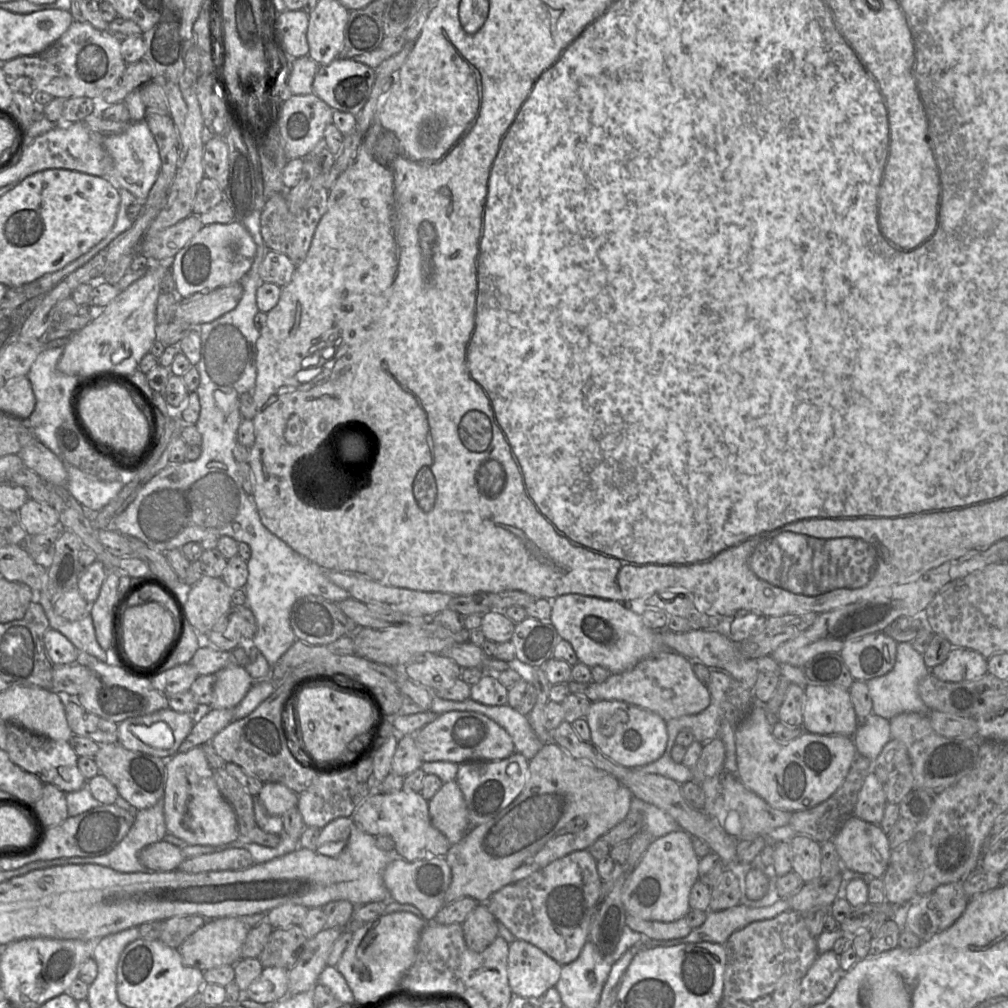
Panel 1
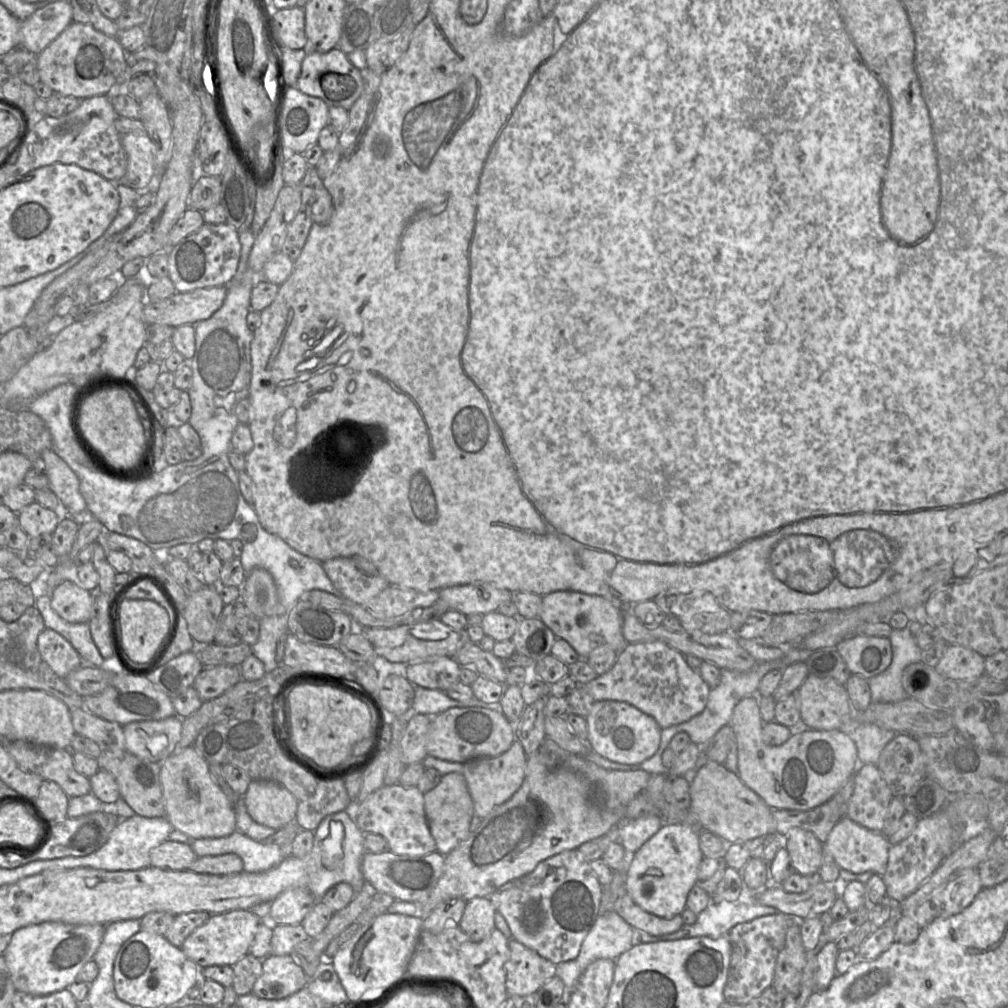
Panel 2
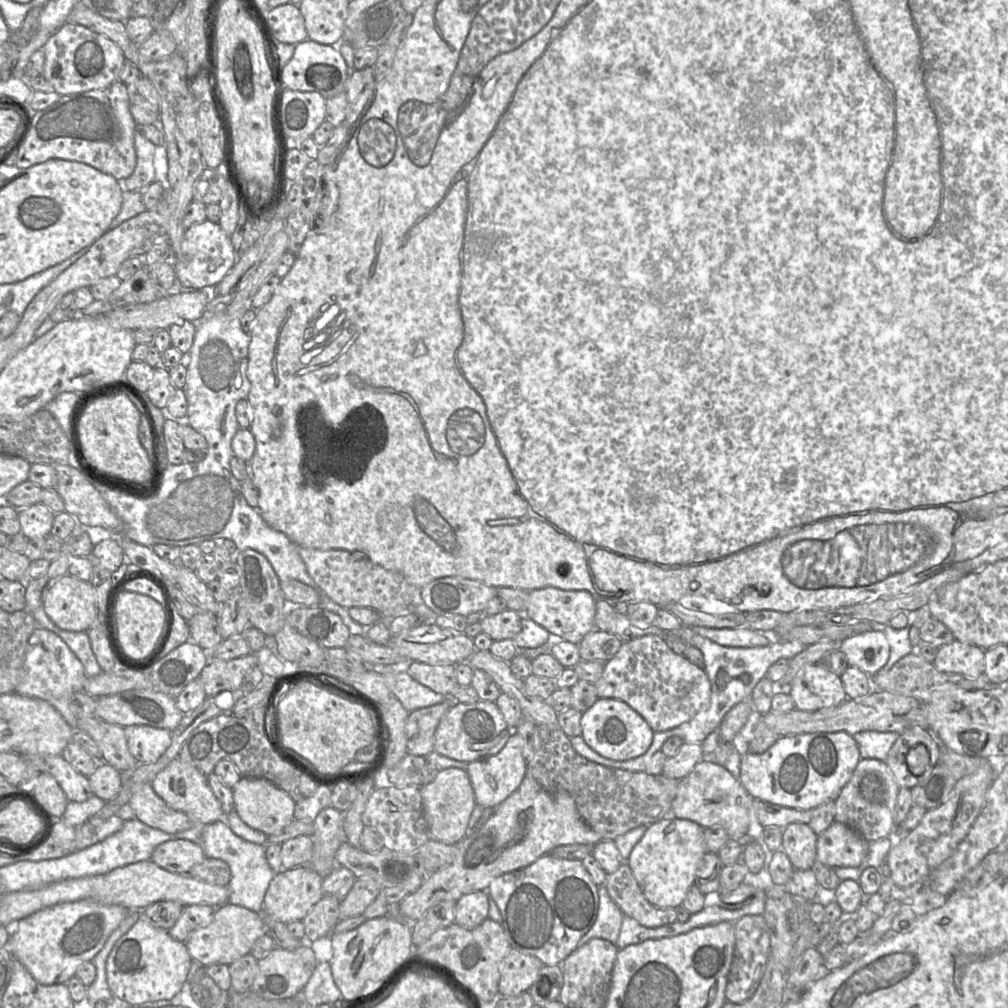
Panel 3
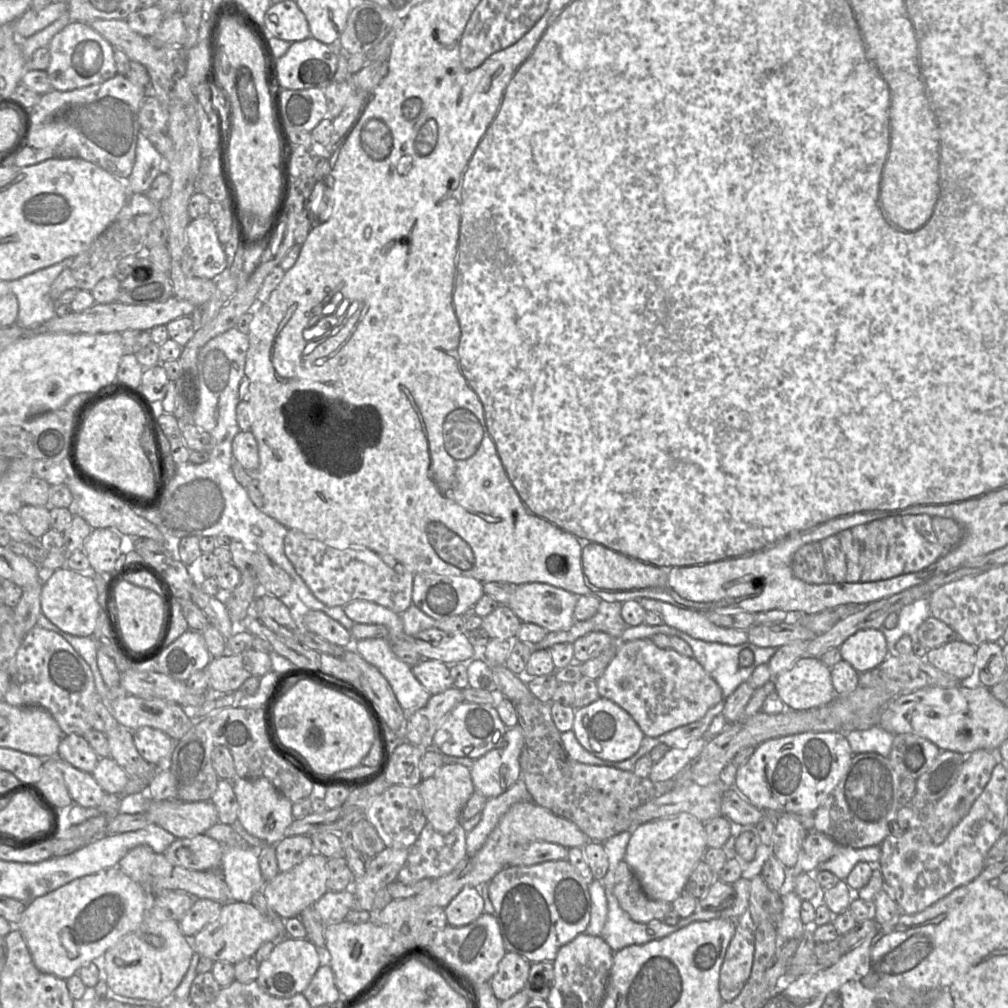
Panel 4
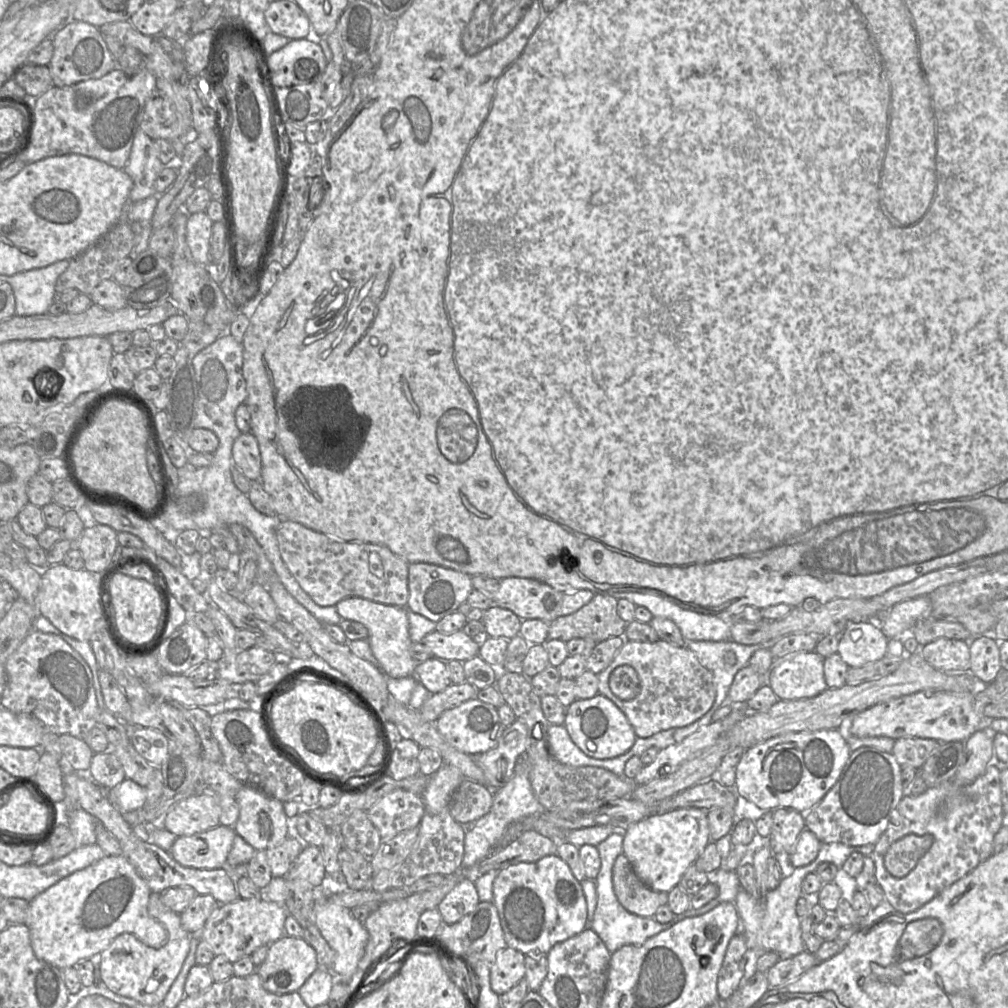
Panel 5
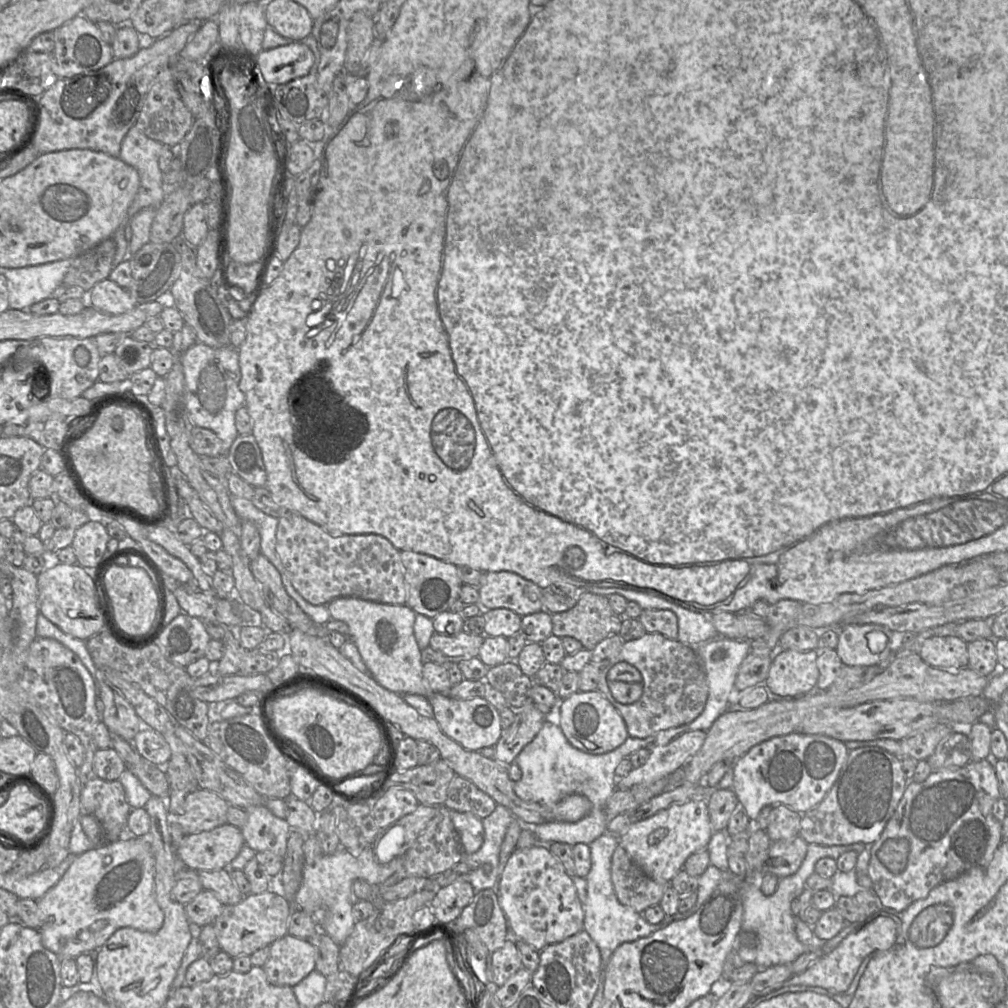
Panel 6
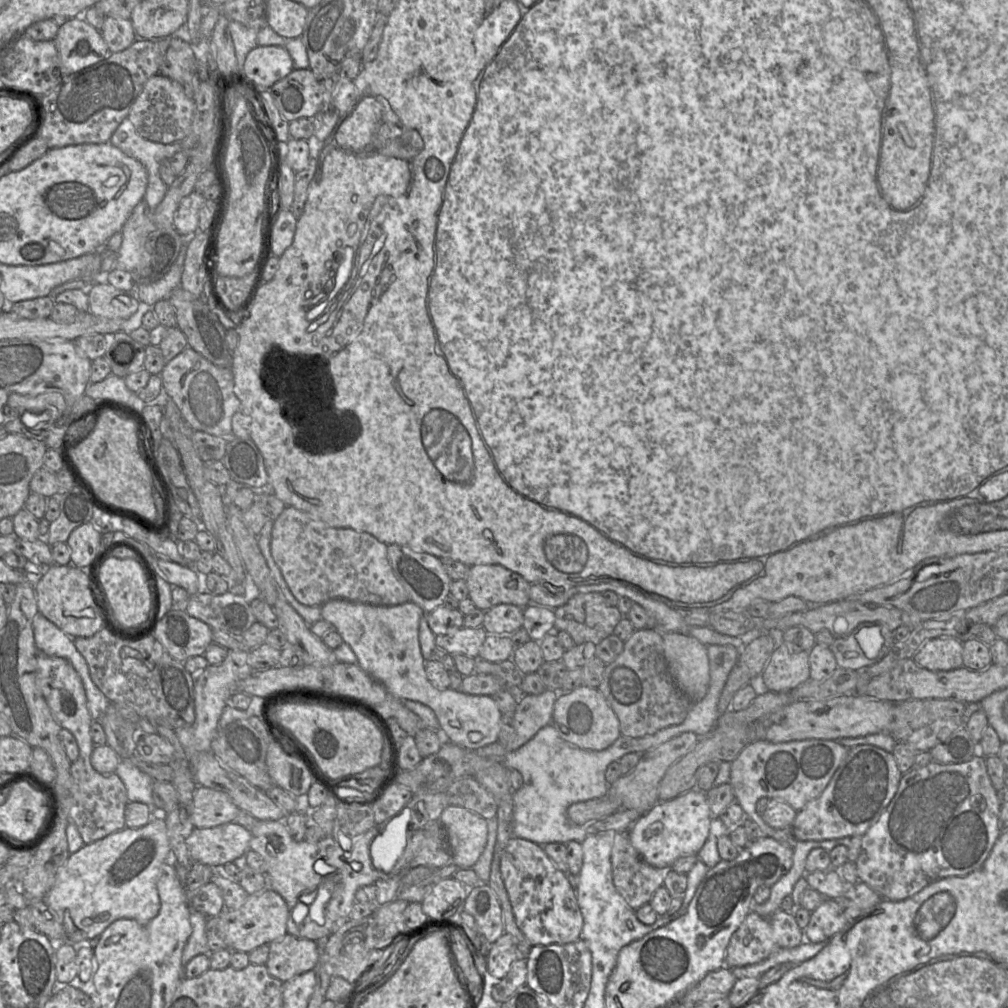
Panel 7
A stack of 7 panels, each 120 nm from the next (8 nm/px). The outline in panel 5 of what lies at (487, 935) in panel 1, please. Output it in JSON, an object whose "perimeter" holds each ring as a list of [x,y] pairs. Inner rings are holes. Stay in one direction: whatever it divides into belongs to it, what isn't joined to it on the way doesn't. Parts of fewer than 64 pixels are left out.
{"perimeter":[[[464,878],[446,895],[437,909],[441,913],[443,924],[452,925],[471,913],[479,902],[474,882]]]}

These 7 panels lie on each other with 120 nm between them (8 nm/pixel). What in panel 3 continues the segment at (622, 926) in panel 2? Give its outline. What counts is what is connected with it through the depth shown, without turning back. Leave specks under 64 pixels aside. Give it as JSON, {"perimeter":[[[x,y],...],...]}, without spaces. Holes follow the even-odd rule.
{"perimeter":[[[605,885],[598,887],[598,896],[599,906],[596,920],[590,930],[579,940],[578,947],[593,938],[604,939],[616,944],[619,937],[623,912],[611,899]]]}

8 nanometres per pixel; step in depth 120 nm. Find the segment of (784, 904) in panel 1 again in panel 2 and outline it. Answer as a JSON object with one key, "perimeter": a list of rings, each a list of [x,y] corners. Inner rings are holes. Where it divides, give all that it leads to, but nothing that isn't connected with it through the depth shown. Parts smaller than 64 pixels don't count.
{"perimeter":[[[738,901],[720,903],[710,902],[709,905],[698,914],[697,920],[691,925],[683,925],[678,931],[653,936],[641,929],[634,928],[632,946],[658,941],[672,941],[683,938],[707,936],[719,938],[727,936],[729,931],[737,924],[749,922],[755,918],[772,915],[778,911],[771,906],[744,904]]]}

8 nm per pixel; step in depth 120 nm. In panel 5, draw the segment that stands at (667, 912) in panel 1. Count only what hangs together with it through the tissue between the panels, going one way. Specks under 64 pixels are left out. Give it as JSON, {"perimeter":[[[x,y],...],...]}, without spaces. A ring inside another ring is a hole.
{"perimeter":[[[677,808],[651,815],[629,826],[624,834],[623,854],[638,878],[651,889],[668,893],[711,841],[707,811],[701,808]]]}

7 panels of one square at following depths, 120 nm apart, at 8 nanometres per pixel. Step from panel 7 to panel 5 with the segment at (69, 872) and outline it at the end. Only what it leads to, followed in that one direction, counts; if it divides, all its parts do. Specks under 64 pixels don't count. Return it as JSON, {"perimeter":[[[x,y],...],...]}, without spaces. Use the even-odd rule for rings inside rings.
{"perimeter":[[[106,855],[50,886],[29,902],[26,926],[35,956],[59,969],[73,967],[81,960],[101,953],[122,933],[131,933],[152,948],[160,948],[168,939],[165,927],[148,913],[152,891],[124,855]]]}

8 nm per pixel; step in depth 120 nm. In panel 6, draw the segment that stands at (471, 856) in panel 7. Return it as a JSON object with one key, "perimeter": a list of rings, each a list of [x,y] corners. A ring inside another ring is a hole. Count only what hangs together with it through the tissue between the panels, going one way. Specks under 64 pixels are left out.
{"perimeter":[[[450,811],[451,821],[458,833],[464,854],[477,852],[484,843],[482,819],[472,813]]]}

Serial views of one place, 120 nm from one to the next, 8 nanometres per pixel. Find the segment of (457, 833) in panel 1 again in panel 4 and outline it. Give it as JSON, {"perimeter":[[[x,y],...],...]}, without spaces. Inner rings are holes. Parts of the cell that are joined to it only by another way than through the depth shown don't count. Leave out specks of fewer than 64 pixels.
{"perimeter":[[[444,763],[433,776],[422,780],[417,787],[422,799],[426,822],[442,834],[450,833],[461,824],[462,809],[475,792],[470,769],[454,763]]]}

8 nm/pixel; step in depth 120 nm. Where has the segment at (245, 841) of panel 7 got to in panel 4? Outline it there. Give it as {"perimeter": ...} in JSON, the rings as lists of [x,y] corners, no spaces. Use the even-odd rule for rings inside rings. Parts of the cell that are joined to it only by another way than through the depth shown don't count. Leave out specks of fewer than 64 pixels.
{"perimeter":[[[200,834],[190,838],[176,838],[164,851],[174,865],[195,871],[219,869],[225,846],[217,840]]]}

